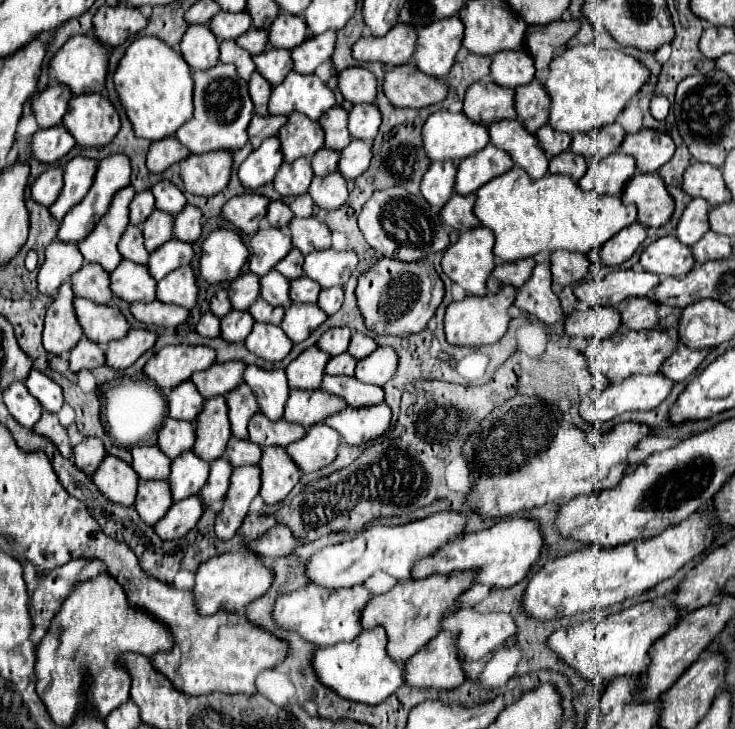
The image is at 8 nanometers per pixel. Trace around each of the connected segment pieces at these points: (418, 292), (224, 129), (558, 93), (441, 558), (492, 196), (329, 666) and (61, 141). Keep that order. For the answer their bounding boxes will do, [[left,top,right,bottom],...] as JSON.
[[356,257,444,335],[176,63,254,153],[544,45,650,133],[412,519,546,587],[474,167,638,263],[314,627,404,705],[32,125,76,163]]

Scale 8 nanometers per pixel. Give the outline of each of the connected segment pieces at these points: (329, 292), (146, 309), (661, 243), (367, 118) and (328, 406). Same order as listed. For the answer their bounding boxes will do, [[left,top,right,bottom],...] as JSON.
[[318,287,344,315],[130,299,190,327],[640,233,694,277],[348,105,382,143],[284,389,346,429]]

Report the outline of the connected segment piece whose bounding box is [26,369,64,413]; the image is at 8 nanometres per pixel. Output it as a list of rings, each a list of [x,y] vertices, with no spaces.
[[[32,369],[30,371],[30,377],[26,379],[26,387],[28,391],[38,397],[38,401],[52,413],[58,413],[62,403],[64,403],[64,397],[62,397],[62,387],[58,383],[54,383],[48,375],[44,375],[42,371],[38,369]]]

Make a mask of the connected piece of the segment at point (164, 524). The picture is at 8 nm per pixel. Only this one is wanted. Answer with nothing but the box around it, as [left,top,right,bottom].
[154,495,204,539]

